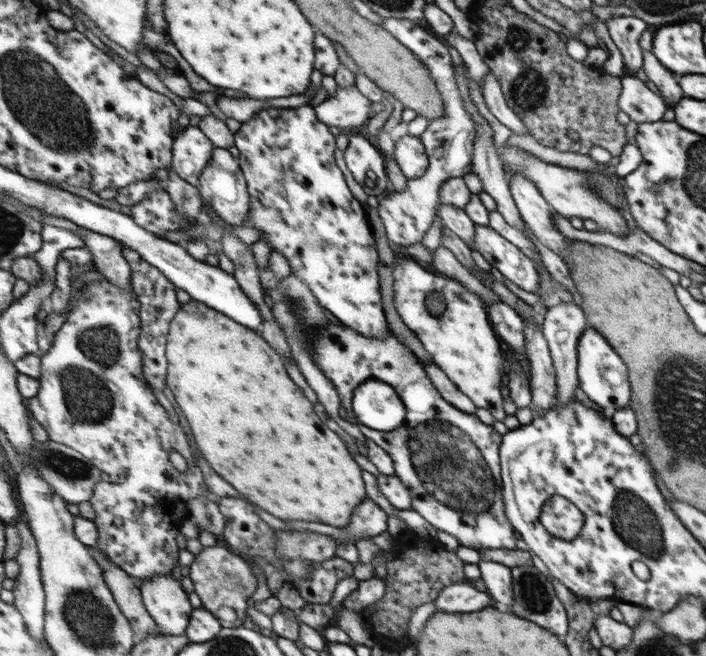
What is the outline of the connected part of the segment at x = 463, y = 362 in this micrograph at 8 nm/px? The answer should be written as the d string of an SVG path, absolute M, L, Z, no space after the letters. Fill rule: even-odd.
M402 254L402 258L399 259L399 263L393 270L393 301L400 318L402 318L404 324L416 334L416 338L422 342L424 350L430 354L431 360L436 363L444 373L446 373L446 376L457 386L460 392L463 392L470 400L472 400L477 408L486 408L486 410L494 416L495 420L504 420L504 418L506 418L506 414L504 414L504 410L502 410L502 376L504 376L504 358L502 358L500 342L498 342L498 338L496 338L496 332L492 330L492 324L490 324L491 320L488 320L489 314L486 314L486 308L484 308L482 300L480 300L478 296L474 296L472 292L468 292L464 286L460 286L460 283L456 284L454 280L448 280L448 278L436 276L436 274L432 274L432 272L426 272L426 270L424 270L422 266L418 266L414 260L406 260L406 255L408 254Z

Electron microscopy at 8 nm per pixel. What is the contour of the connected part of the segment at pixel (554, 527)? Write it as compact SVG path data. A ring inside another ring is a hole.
M553 496L542 507L541 524L558 540L569 542L583 528L584 516L572 502L562 496Z

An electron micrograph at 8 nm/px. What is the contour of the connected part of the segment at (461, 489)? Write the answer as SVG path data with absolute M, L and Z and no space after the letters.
M328 324L324 328L316 328L316 330L310 330L312 336L310 336L310 349L312 349L314 360L317 361L317 364L325 372L325 375L329 377L334 383L334 387L338 389L338 392L341 395L341 400L346 407L346 412L349 413L349 419L353 421L354 424L360 424L357 420L357 416L352 408L352 396L353 391L368 382L369 380L380 380L380 382L386 382L390 384L394 390L398 393L398 396L402 399L404 403L406 414L404 423L396 427L393 431L375 431L374 429L368 428L367 426L361 425L360 432L363 434L364 438L368 437L370 440L374 441L380 448L385 449L387 453L392 457L393 464L396 466L395 475L399 477L402 481L402 484L406 485L406 488L409 489L409 492L412 494L413 498L413 508L412 510L418 512L422 518L424 518L429 524L432 524L433 528L438 529L439 531L444 531L452 535L462 546L468 546L468 548L474 548L476 551L479 550L478 546L485 548L491 548L491 550L499 550L499 548L507 548L507 550L513 550L516 548L516 543L520 539L518 533L512 527L512 524L508 521L504 511L504 500L502 497L500 481L497 481L496 478L500 478L500 460L498 458L498 446L500 446L500 434L494 430L492 425L486 426L482 424L474 413L470 414L462 411L457 406L450 404L440 393L440 390L433 384L432 378L425 370L425 366L420 362L420 360L414 355L414 353L408 348L404 343L402 343L398 337L390 332L388 336L384 339L376 340L376 338L369 338L362 336L360 332L356 332L354 328L348 328L344 324Z

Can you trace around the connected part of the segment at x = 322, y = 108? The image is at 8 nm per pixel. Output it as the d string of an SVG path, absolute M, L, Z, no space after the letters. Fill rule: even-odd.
M356 85L350 88L338 87L333 98L327 98L315 110L326 126L358 128L372 118L372 101Z

